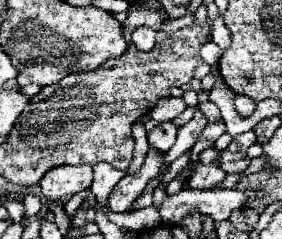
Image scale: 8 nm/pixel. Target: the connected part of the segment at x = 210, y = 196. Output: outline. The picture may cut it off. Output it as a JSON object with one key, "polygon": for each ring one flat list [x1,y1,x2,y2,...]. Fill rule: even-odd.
{"polygon":[[182,188,174,196,164,196,164,218,178,220,172,210,180,210,180,220,190,212,198,210,202,214,210,214,214,222,228,220,232,210,242,208,250,200,250,196,242,196,238,190,192,190]]}

